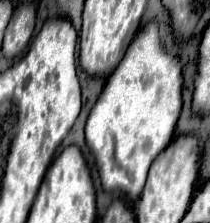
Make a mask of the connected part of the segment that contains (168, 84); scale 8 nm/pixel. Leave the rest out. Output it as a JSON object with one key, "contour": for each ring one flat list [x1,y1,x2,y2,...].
{"contour":[[149,23,107,79,85,125,87,145,107,193,123,191,129,199,139,199,153,159,171,143,181,111,181,83,179,59,159,47,159,25]]}

